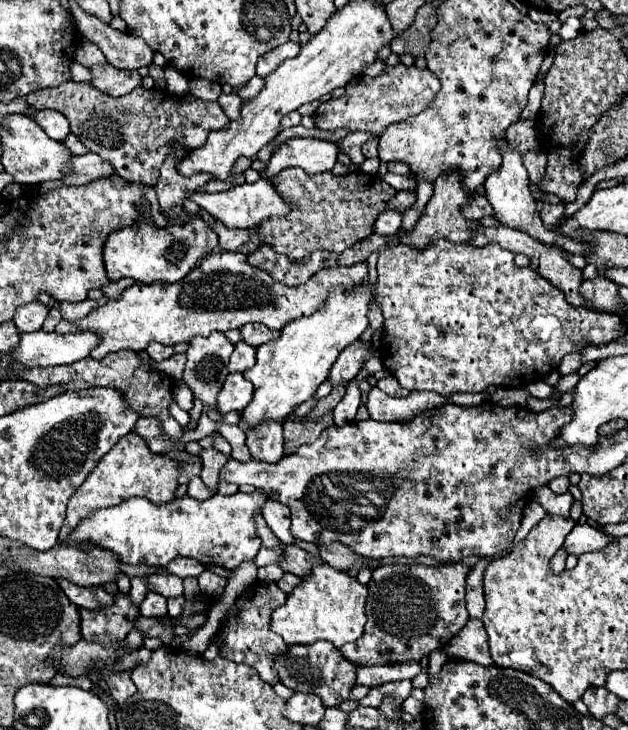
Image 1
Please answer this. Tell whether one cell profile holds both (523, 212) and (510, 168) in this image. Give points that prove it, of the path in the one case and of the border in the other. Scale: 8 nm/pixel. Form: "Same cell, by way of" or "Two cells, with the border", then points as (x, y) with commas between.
Same cell, by way of (519, 205)

